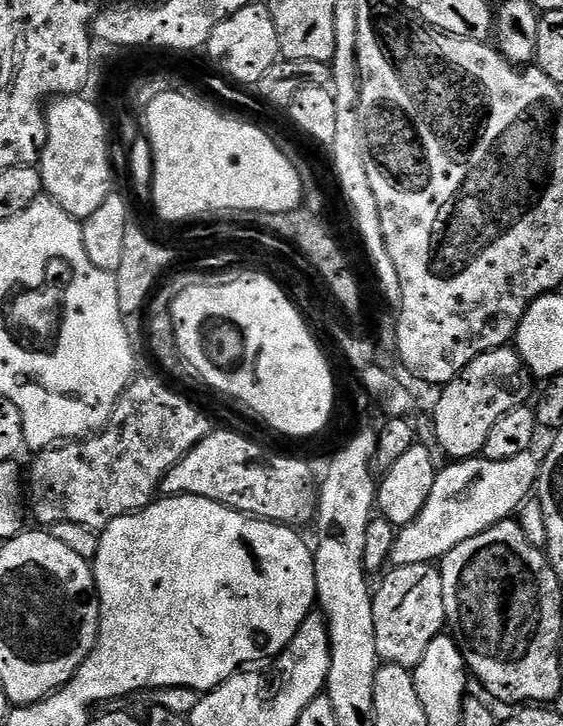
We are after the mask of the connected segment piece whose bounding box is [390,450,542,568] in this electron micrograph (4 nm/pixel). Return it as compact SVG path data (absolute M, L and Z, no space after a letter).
M529 450L505 460L473 458L448 462L436 474L434 490L422 508L422 514L396 533L391 563L397 568L431 564L443 560L454 546L474 538L490 526L509 519L523 509L528 496L540 483L541 457Z

